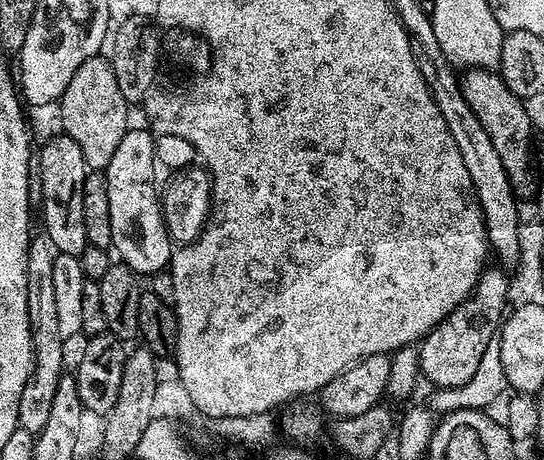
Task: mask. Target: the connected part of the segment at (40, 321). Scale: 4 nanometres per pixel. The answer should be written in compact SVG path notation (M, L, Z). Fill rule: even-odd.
M38 231L30 238L28 247L28 319L34 344L34 366L24 391L20 391L18 423L21 429L32 434L39 434L48 421L52 399L55 398L57 384L63 377L62 364L66 361L66 349L59 332L59 316L56 315L56 279L54 264L59 251L45 231Z

